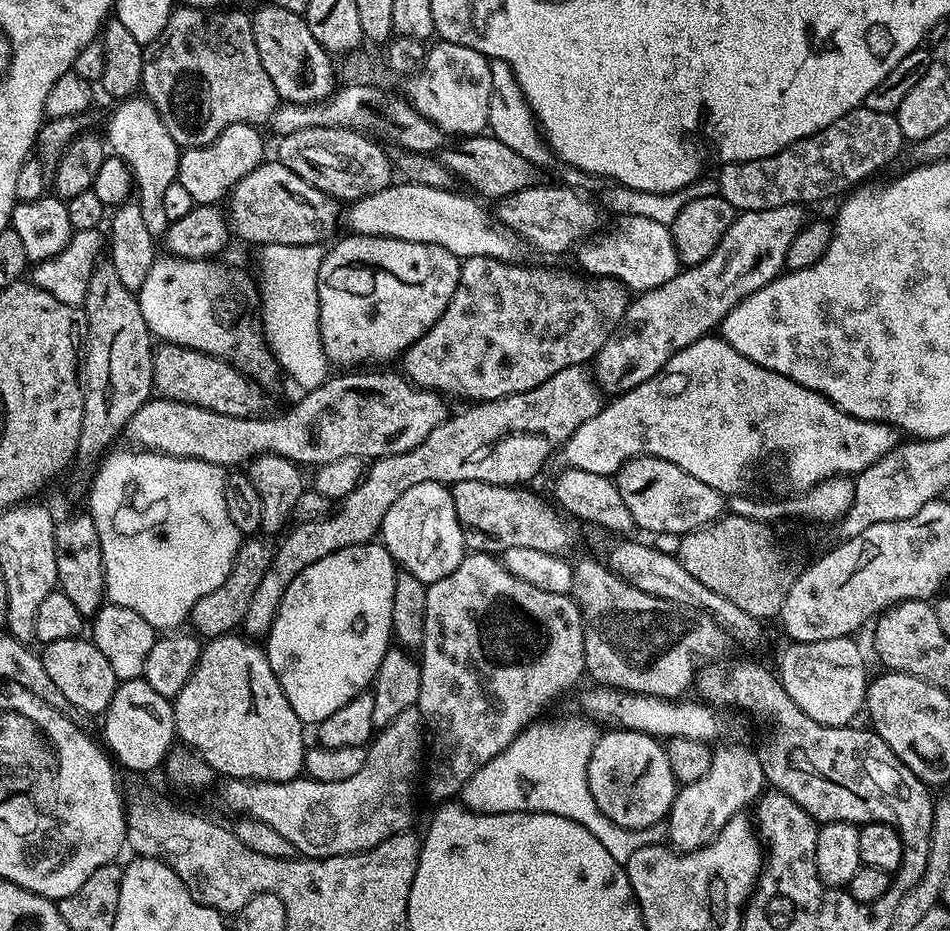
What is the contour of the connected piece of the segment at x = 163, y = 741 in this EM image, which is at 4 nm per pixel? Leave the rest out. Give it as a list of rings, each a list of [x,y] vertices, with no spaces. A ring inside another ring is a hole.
[[[143,678],[117,683],[116,693],[107,712],[103,713],[103,720],[103,743],[107,751],[132,772],[152,772],[155,768],[157,771],[167,760],[177,739],[173,701],[158,694],[158,690]]]

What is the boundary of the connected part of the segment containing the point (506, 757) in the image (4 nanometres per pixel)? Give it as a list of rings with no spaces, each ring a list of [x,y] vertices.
[[[572,724],[569,728],[536,728],[540,726],[529,727],[513,740],[512,745],[504,752],[500,752],[486,766],[482,766],[482,770],[478,770],[478,774],[474,774],[474,778],[470,778],[470,782],[464,787],[462,793],[462,803],[465,808],[481,814],[491,814],[494,812],[545,812],[546,814],[554,814],[561,816],[567,820],[578,822],[582,826],[586,826],[586,830],[590,830],[590,834],[594,834],[594,838],[598,838],[598,842],[602,842],[602,846],[606,846],[606,851],[610,854],[610,858],[614,858],[618,863],[627,865],[632,857],[632,836],[624,836],[624,828],[618,826],[610,818],[606,818],[606,814],[600,812],[598,802],[594,802],[594,794],[590,794],[590,782],[588,781],[588,767],[592,758],[592,752],[596,749],[598,732],[595,727],[584,724]]]

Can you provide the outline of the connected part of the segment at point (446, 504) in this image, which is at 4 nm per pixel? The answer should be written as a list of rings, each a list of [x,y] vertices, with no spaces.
[[[419,483],[418,486],[406,490],[402,498],[392,503],[386,512],[384,523],[379,528],[379,535],[382,537],[384,547],[397,565],[403,571],[408,570],[426,586],[441,581],[442,578],[453,573],[468,552],[464,531],[461,530],[460,520],[457,517],[457,507],[454,506],[452,491],[447,485],[440,483]]]

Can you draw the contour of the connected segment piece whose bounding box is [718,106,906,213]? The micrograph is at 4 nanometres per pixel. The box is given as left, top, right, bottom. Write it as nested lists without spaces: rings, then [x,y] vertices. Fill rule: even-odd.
[[[861,106],[838,118],[838,122],[829,128],[823,128],[818,134],[784,148],[777,156],[748,160],[745,164],[723,165],[719,169],[718,194],[730,202],[737,213],[766,211],[787,204],[809,206],[815,200],[843,197],[871,181],[868,179],[875,172],[882,171],[905,144],[895,115]]]

